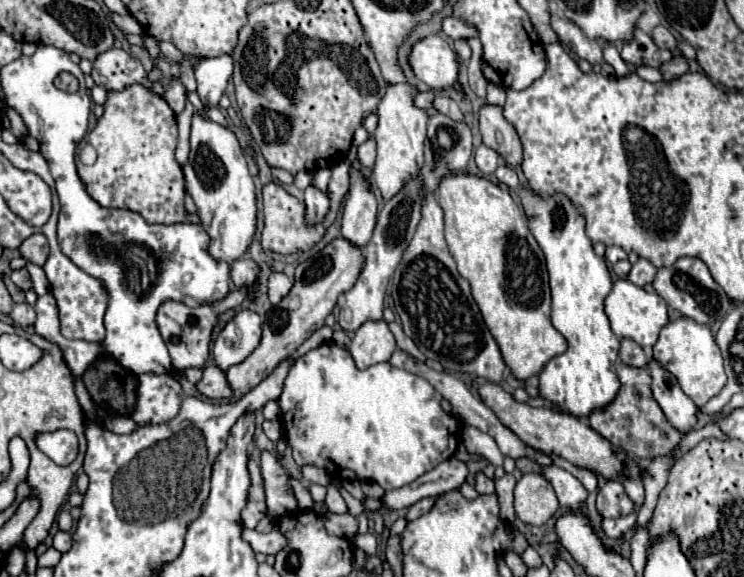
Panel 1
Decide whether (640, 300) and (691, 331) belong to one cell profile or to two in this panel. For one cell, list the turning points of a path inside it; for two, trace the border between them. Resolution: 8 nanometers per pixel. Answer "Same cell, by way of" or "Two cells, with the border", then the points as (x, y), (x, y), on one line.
Two cells, with the border (651, 350), (653, 346), (656, 344), (656, 341), (658, 340), (662, 327), (664, 325), (667, 325), (671, 318)

